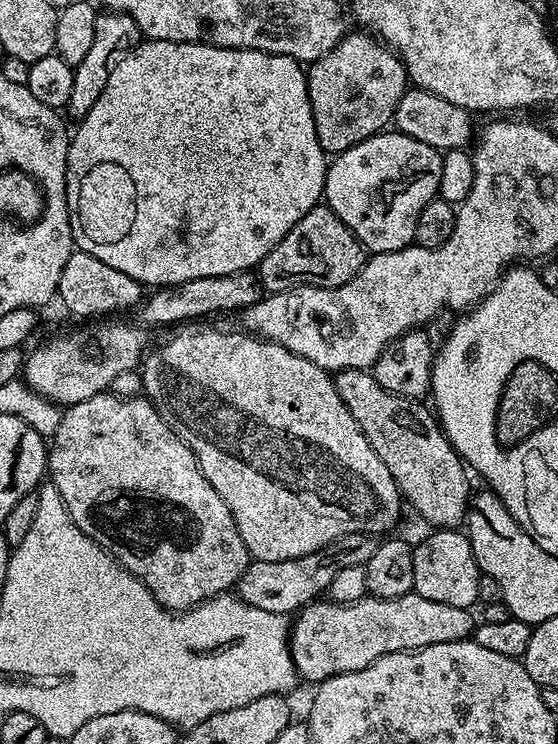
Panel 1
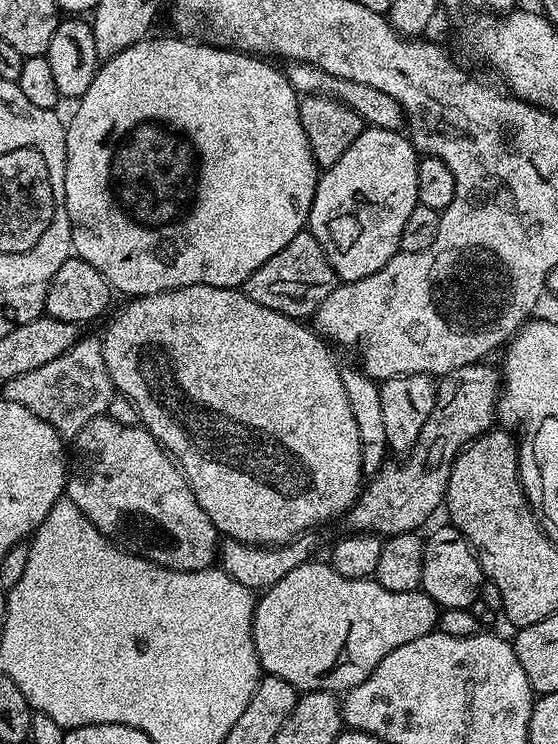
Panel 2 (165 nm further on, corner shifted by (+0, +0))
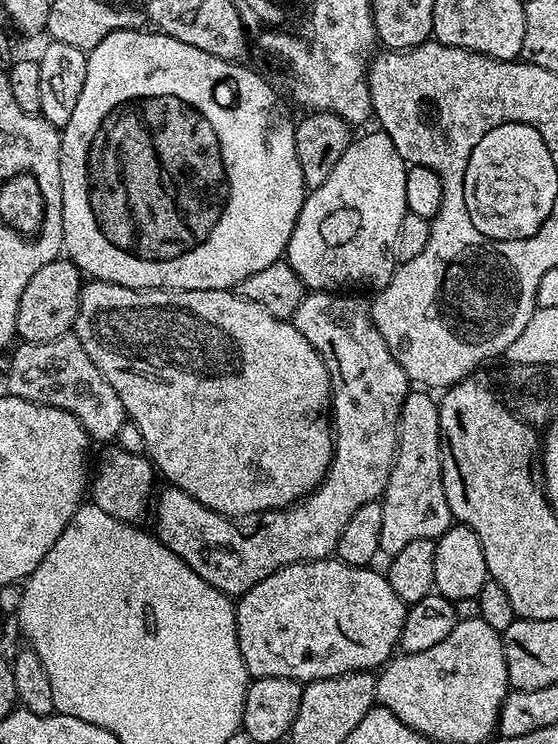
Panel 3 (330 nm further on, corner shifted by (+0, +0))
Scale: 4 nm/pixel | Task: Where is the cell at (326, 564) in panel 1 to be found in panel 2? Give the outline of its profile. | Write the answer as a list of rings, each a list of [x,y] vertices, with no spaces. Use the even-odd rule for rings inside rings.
[[[477,362],[458,366],[458,370],[439,377],[436,408],[430,410],[418,442],[414,442],[403,458],[385,459],[384,465],[363,485],[355,504],[346,513],[346,519],[352,523],[351,531],[371,532],[381,538],[397,536],[420,530],[435,514],[436,507],[444,504],[450,470],[454,470],[458,454],[470,441],[489,431],[493,427],[492,419],[498,416],[502,376],[497,369],[496,372],[488,362]]]

